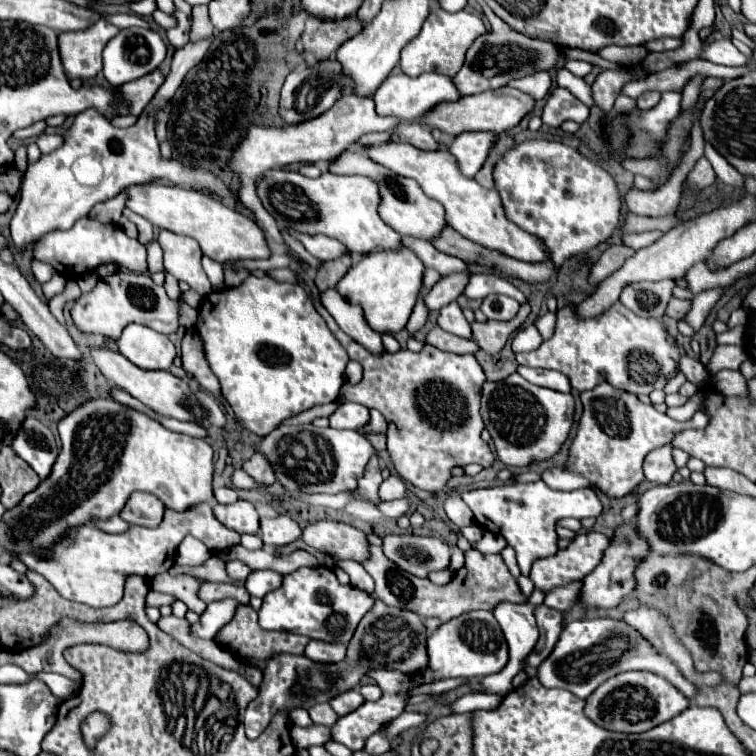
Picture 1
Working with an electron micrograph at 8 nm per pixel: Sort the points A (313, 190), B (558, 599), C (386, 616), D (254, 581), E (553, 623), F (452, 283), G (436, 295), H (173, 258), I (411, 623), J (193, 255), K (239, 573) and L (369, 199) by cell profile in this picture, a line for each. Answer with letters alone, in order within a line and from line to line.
A L
B
C I
D
E
F G
H J
K

